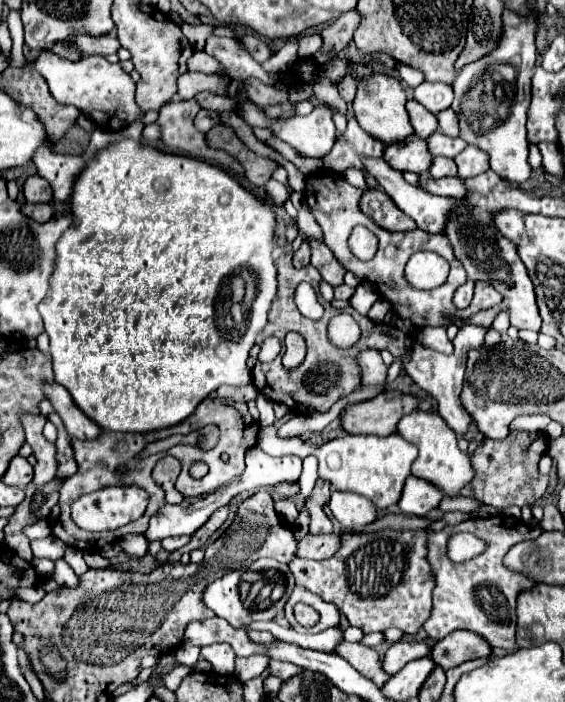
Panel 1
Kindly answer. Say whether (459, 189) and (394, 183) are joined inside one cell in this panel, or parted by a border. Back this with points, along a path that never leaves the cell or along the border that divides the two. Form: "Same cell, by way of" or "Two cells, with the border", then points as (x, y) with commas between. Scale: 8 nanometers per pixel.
Two cells, with the border (418, 187), (421, 188), (423, 191), (430, 193), (431, 195), (450, 197), (458, 200)

